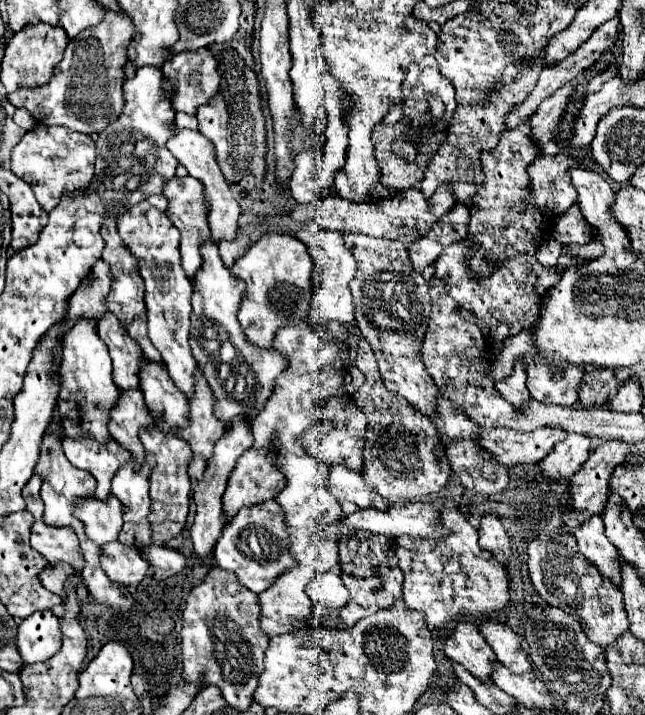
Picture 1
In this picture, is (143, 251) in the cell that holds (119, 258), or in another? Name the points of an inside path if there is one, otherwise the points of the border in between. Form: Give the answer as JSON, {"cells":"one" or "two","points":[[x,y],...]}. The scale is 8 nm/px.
{"cells":"two","points":[[116,219],[119,236],[123,239],[124,245],[127,246],[129,252],[136,258],[139,265],[139,274],[144,282],[148,333]]}

